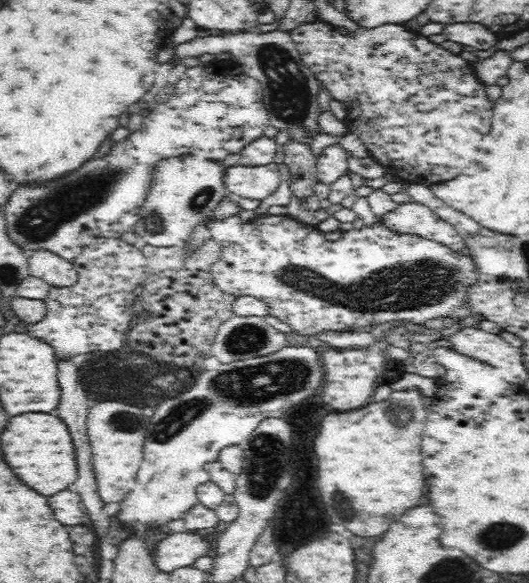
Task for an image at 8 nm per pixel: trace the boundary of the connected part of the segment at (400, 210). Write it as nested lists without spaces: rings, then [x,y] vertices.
[[[409,201],[395,204],[387,212],[377,214],[378,223],[384,228],[399,234],[419,235],[433,243],[437,243],[450,251],[458,251],[465,247],[465,241],[457,236],[457,231],[431,209]]]

